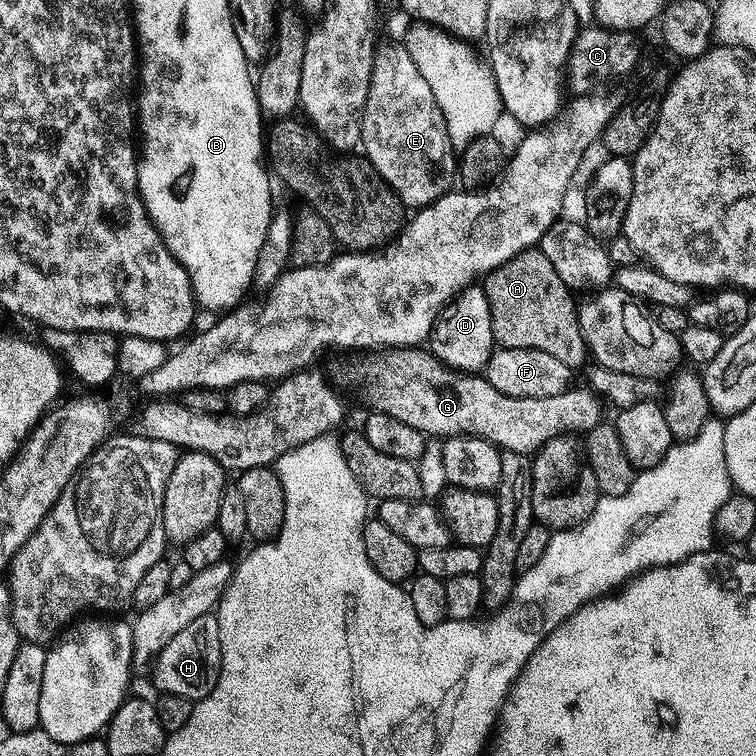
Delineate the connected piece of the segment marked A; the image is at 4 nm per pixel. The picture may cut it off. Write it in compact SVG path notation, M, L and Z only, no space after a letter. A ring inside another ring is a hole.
M539 250L520 252L502 266L498 266L493 272L487 273L483 277L482 287L490 306L492 339L499 347L542 350L554 354L562 361L569 359L569 352L572 355L573 361L571 360L571 363L573 365L582 363L584 356L586 360L584 341L577 338L576 313L574 303L572 304L573 293L555 272L554 264L550 262L550 259L546 258L546 254Z

